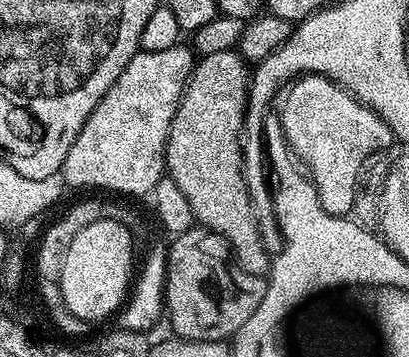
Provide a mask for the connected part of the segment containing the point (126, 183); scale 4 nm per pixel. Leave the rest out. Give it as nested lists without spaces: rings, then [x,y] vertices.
[[[174,44],[169,50],[136,52],[77,134],[61,169],[64,185],[108,188],[127,196],[154,193],[158,180],[165,175],[171,123],[183,97],[183,88],[197,63],[196,53],[185,44]]]

